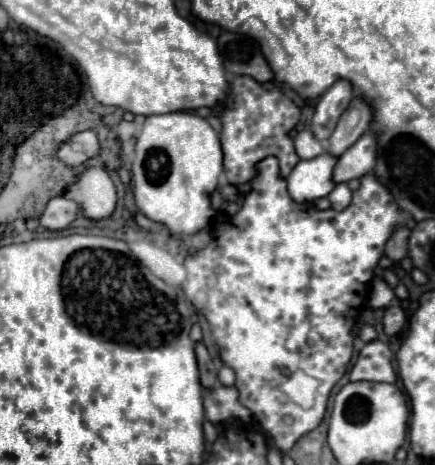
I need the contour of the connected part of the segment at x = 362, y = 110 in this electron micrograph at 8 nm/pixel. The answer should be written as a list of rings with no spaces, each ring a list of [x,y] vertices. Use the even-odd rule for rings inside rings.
[[[362,96],[352,98],[350,106],[340,116],[338,126],[330,136],[330,154],[340,156],[370,128],[370,122],[374,120],[374,112],[370,108],[372,106]]]

